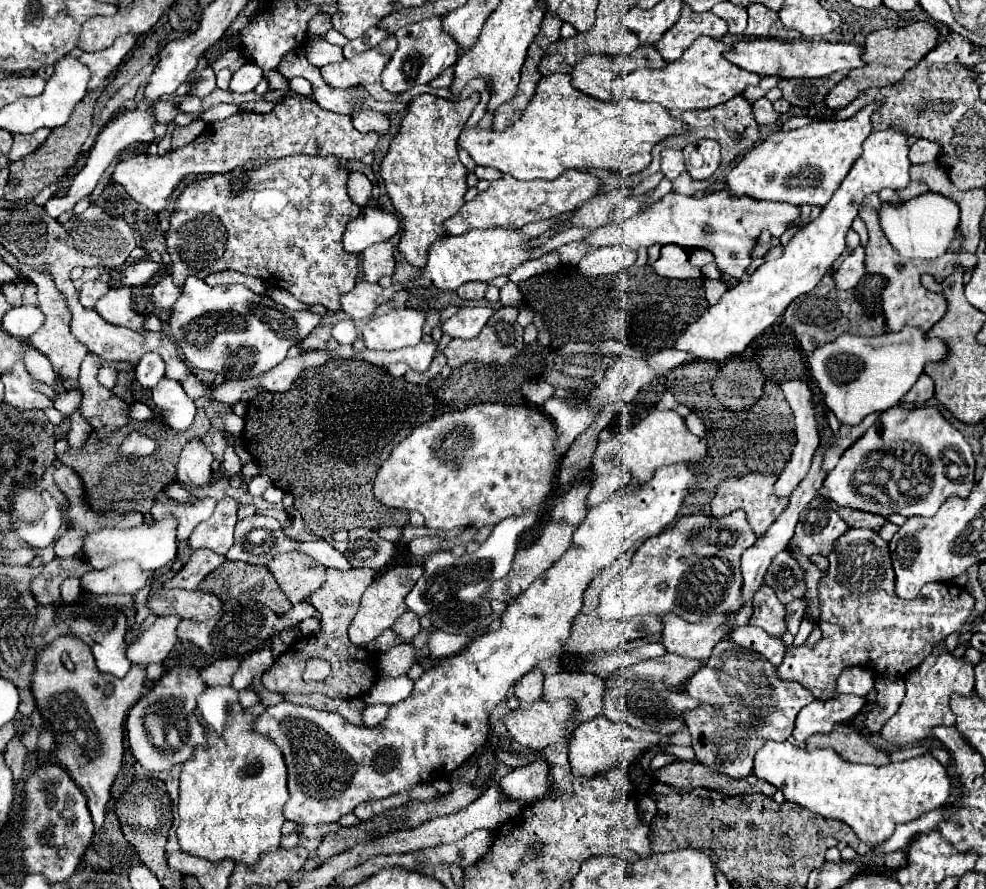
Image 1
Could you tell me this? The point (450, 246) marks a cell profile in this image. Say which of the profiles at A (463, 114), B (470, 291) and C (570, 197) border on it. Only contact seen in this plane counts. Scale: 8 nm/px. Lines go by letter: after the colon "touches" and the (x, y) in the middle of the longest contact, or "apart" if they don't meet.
A: touches (428, 249)
B: touches (471, 281)
C: touches (482, 228)

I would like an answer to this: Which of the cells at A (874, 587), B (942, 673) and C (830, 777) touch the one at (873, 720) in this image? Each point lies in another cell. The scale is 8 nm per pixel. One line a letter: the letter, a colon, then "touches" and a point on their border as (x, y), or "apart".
A: touches (889, 676)
B: touches (899, 705)
C: apart

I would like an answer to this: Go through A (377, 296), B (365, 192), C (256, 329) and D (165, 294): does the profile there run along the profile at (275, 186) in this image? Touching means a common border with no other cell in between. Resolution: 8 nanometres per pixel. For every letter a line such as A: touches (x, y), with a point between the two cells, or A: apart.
A: touches (344, 293)
B: touches (349, 193)
C: touches (195, 277)
D: touches (173, 280)

